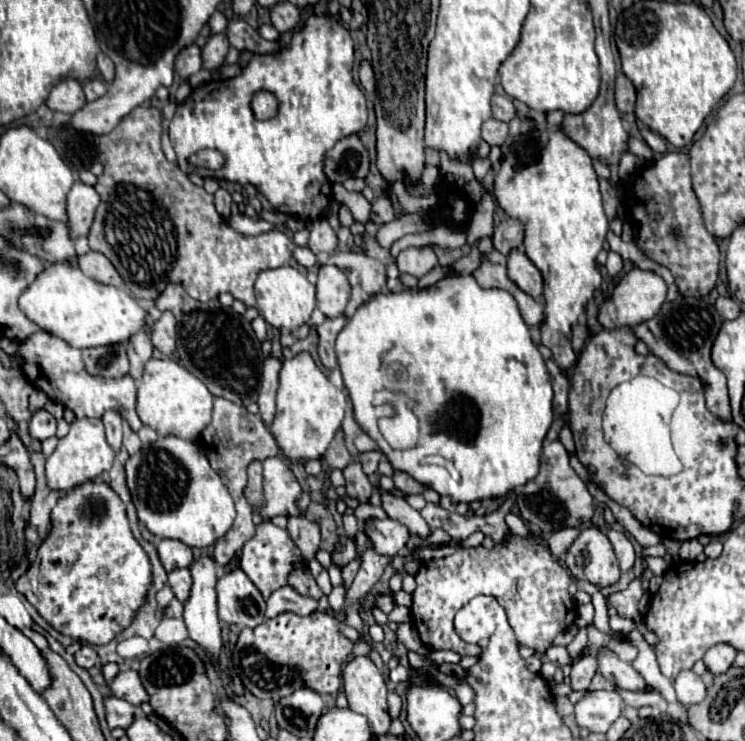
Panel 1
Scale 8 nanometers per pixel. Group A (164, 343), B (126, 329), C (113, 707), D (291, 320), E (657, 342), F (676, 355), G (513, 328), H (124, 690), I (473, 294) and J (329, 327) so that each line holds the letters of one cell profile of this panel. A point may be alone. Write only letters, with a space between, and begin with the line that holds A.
A
B
C
D
E F
G I
H
J

